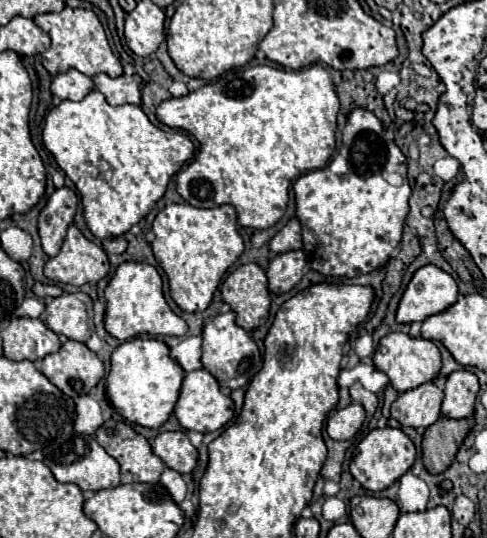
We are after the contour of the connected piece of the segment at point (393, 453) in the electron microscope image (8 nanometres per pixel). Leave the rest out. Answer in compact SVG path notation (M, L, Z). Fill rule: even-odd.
M375 428L371 430L361 442L359 442L359 452L351 462L351 474L353 478L357 478L361 482L363 488L379 492L387 486L391 486L401 474L405 474L413 462L415 462L415 444L411 442L411 438L399 430L399 428Z

